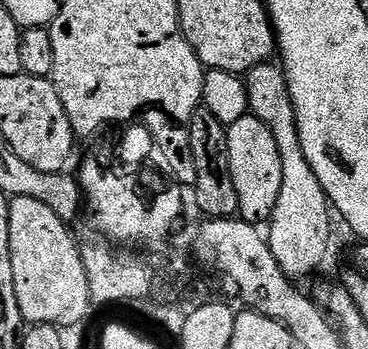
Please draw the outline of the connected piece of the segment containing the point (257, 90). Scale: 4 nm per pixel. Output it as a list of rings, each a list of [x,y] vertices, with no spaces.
[[[272,62],[259,64],[245,73],[244,77],[249,111],[260,121],[266,122],[267,128],[274,135],[279,158],[282,160],[282,189],[272,219],[268,223],[266,239],[283,272],[293,280],[299,280],[314,273],[328,256],[332,240],[332,208],[302,151],[288,80],[283,69],[274,65]]]

